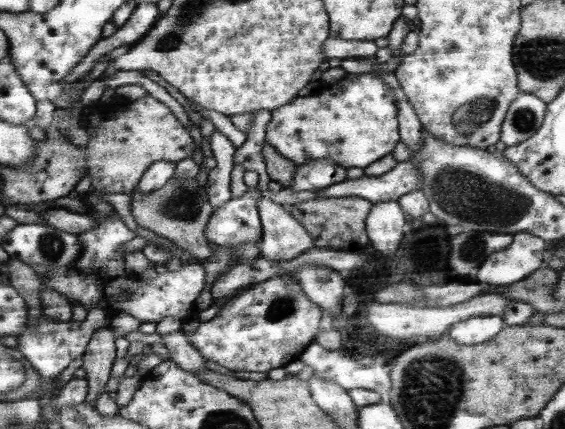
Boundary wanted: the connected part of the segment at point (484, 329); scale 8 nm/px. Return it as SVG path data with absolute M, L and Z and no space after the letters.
M473 316L457 322L450 328L448 336L460 345L478 345L493 339L504 327L500 316Z

